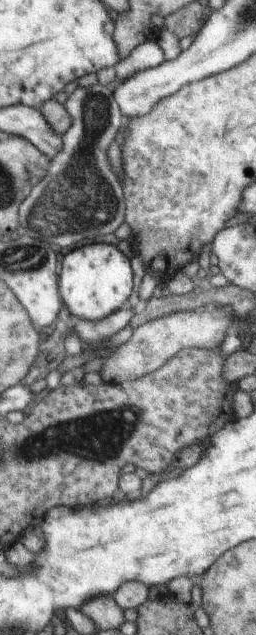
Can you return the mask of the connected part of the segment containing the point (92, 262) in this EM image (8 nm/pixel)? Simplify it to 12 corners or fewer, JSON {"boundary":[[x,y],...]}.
{"boundary":[[95,242],[63,256],[58,291],[100,321],[132,291],[130,261]]}

